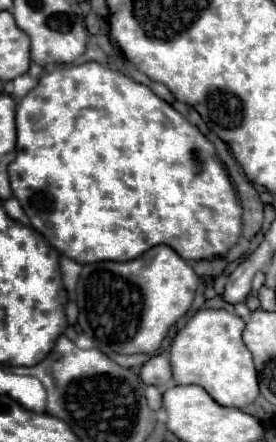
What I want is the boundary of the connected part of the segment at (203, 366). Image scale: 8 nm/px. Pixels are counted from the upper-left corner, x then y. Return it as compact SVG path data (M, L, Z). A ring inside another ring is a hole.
M201 309L177 333L171 345L171 367L177 385L199 385L219 405L243 409L259 397L259 381L249 349L243 345L245 321L225 309Z

